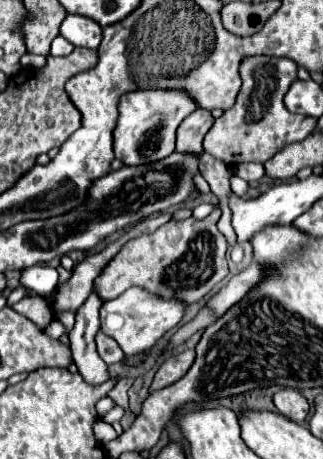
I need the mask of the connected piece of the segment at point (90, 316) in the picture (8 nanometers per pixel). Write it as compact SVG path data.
M91 290L89 298L77 308L77 322L69 332L73 362L77 364L77 370L83 376L83 380L87 380L87 384L93 384L93 386L99 386L103 384L103 380L111 378L107 372L107 364L101 360L95 348L95 334L99 332L101 304L103 300L99 298L99 294Z

